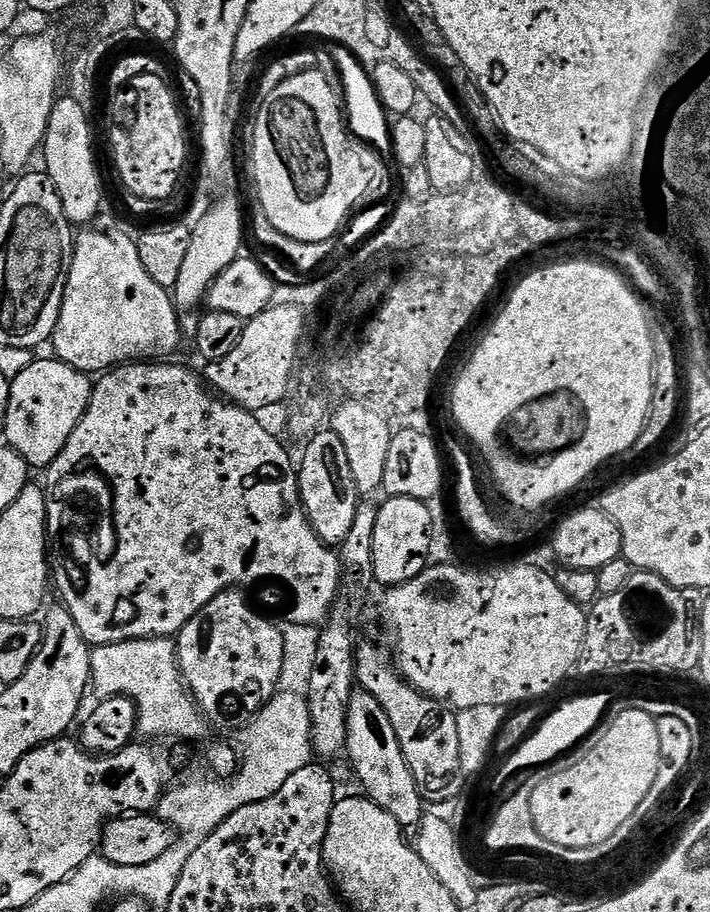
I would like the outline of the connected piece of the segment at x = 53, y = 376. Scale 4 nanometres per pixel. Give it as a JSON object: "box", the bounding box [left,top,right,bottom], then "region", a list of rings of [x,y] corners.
{"box":[2,358,94,469],"region":[[[37,358],[33,364],[26,366],[26,370],[22,370],[22,374],[18,374],[18,378],[10,382],[6,430],[2,434],[3,439],[8,439],[5,440],[7,447],[14,449],[33,469],[47,469],[48,465],[54,462],[54,458],[62,454],[62,446],[70,442],[70,434],[74,434],[74,426],[78,426],[82,414],[86,414],[93,387],[94,380],[89,373],[80,372],[74,366],[63,364],[61,360],[55,358],[49,360]]]}

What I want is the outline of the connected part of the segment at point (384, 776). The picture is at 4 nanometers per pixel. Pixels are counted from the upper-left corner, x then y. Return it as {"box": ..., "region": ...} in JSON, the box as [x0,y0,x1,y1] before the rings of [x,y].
{"box":[346,690,426,829],"region":[[[363,690],[353,691],[348,703],[346,734],[346,756],[361,780],[363,795],[382,806],[382,810],[386,810],[386,814],[390,814],[390,818],[394,818],[394,822],[398,822],[401,828],[415,829],[426,814],[426,801],[402,754],[402,746],[398,746],[398,734],[394,734],[394,726],[386,710],[378,706],[378,698]]]}

